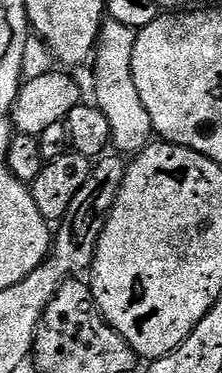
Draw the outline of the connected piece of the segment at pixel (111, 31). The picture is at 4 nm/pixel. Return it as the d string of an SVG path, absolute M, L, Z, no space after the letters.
M105 21L100 27L98 53L94 58L96 78L100 81L100 91L97 92L94 102L110 124L111 149L120 156L139 154L145 146L149 145L151 138L148 137L153 137L154 134L150 114L146 112L146 108L142 108L142 100L138 96L138 90L134 88L132 57L136 36L137 31L131 30L126 24Z

